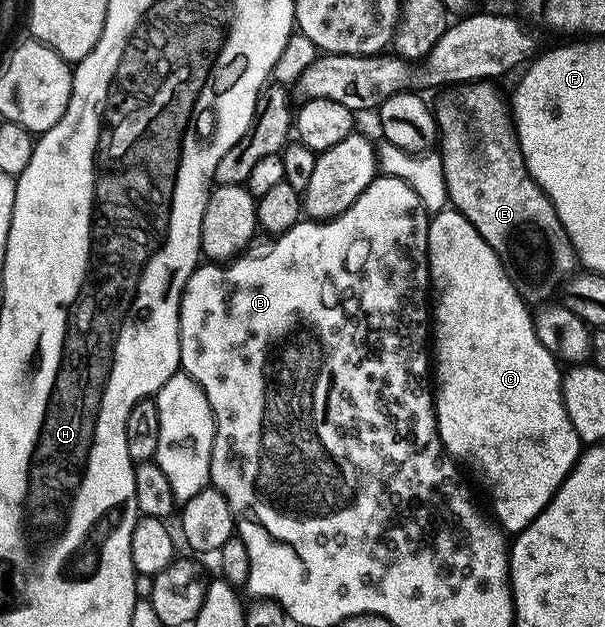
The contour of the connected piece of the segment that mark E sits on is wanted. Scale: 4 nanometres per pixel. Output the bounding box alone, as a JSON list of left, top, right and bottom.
[439,82,579,306]

